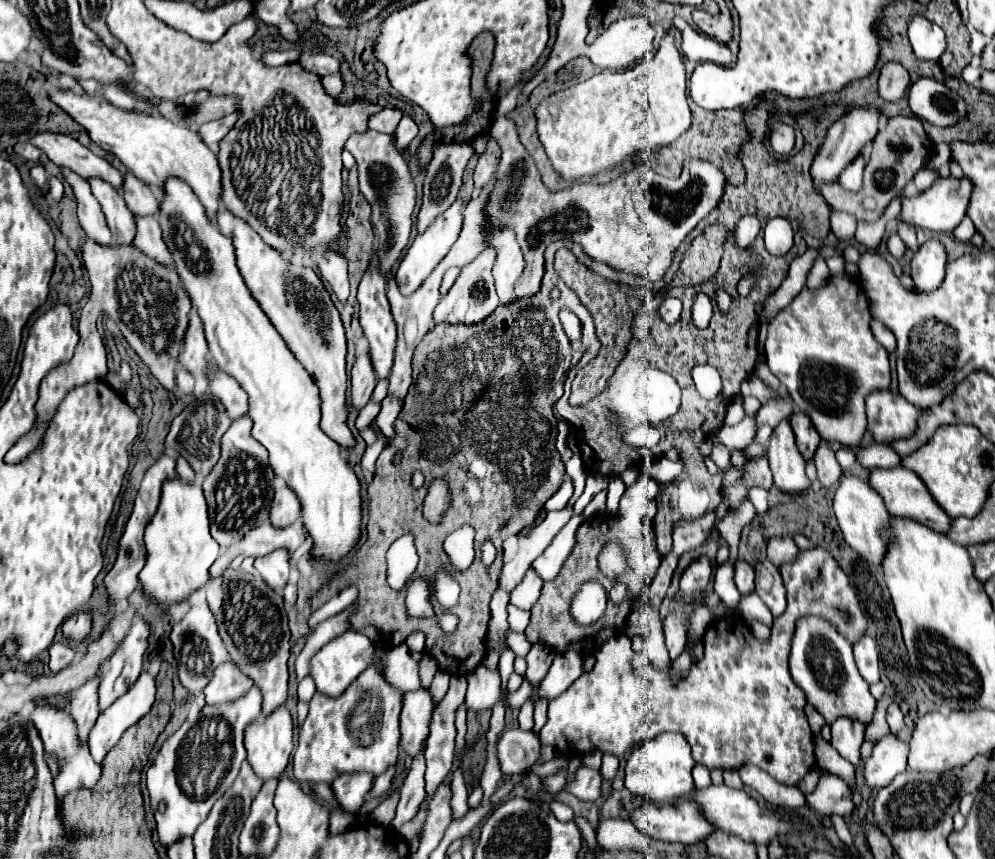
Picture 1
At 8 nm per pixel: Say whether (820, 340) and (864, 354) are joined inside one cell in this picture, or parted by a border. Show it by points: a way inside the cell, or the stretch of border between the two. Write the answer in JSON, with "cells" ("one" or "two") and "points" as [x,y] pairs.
{"cells":"one","points":[[855,361]]}

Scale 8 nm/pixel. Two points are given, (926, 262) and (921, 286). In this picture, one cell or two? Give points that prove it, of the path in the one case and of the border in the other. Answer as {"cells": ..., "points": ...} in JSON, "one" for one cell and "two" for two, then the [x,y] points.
{"cells":"one","points":[[927,274]]}

